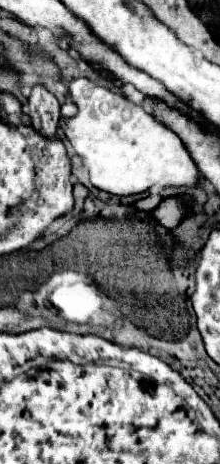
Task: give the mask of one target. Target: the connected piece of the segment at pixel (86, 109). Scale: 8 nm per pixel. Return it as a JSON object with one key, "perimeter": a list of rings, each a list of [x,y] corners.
{"perimeter":[[[73,79],[69,83],[71,103],[77,105],[77,113],[65,119],[65,137],[69,139],[73,151],[81,157],[83,165],[89,171],[89,181],[95,189],[109,195],[139,195],[153,189],[165,187],[195,187],[199,185],[201,171],[189,155],[185,143],[169,127],[161,123],[151,111],[129,101],[119,91],[107,87],[87,87],[87,79]]]}

